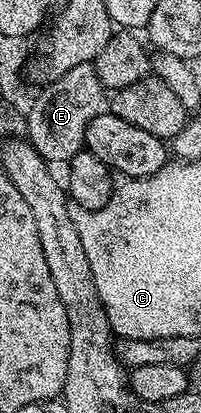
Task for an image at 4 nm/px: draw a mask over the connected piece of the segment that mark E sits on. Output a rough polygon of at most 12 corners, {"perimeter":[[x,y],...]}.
{"perimeter":[[94,63],[34,97],[25,136],[48,165],[84,151],[104,111]]}

